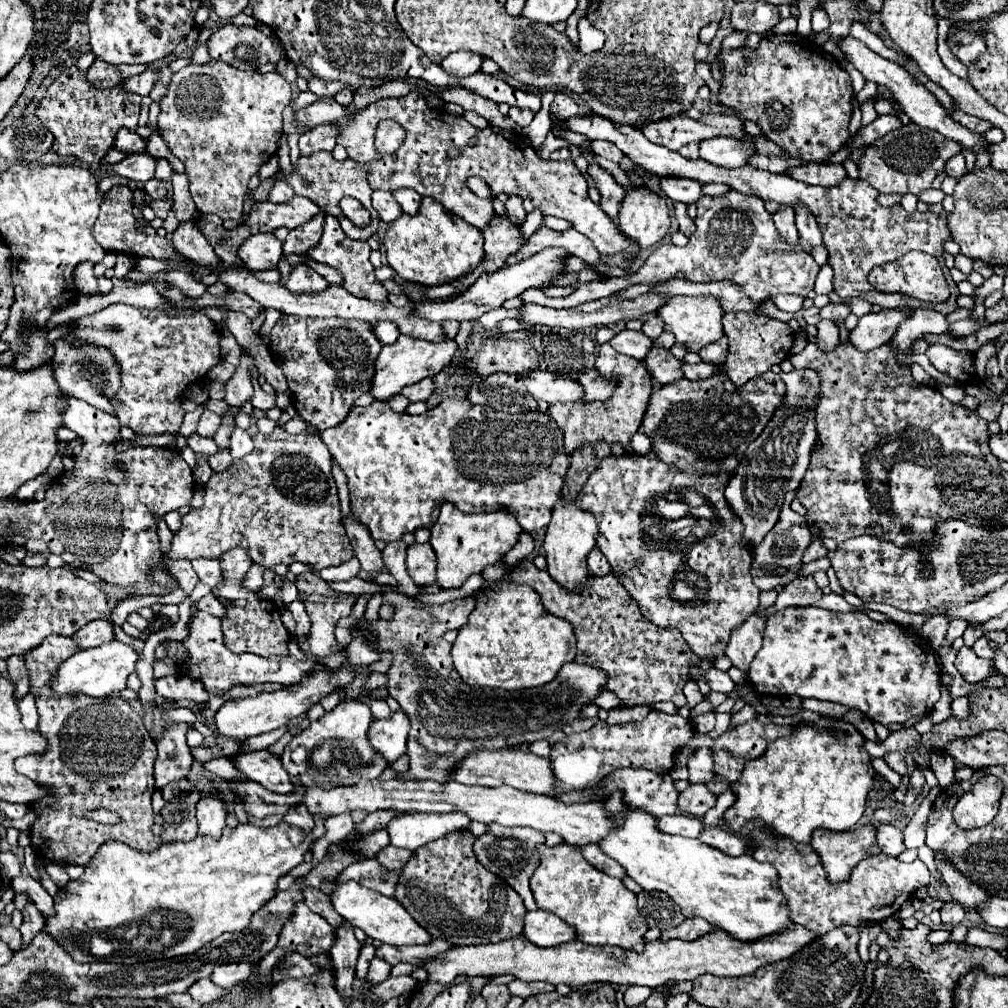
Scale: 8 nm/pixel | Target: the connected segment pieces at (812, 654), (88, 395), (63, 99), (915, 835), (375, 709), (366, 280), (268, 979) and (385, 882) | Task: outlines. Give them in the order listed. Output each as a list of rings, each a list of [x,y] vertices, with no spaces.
[[[788,607],[770,615],[764,631],[764,645],[756,653],[748,677],[760,695],[798,695],[802,699],[814,697],[842,703],[886,727],[890,723],[904,723],[914,715],[928,715],[940,699],[940,667],[934,649],[928,649],[924,641],[906,627],[894,621],[876,623],[862,611],[834,613],[818,607]]]
[[[58,339],[54,343],[54,375],[58,385],[62,387],[64,393],[82,399],[94,407],[100,407],[102,411],[112,413],[114,409],[110,407],[110,399],[116,395],[118,387],[120,387],[120,371],[116,367],[114,357],[110,355],[108,349],[100,349],[100,347],[90,347],[90,345],[80,345],[68,339]]]
[[[70,67],[68,77],[64,77],[62,85],[58,85],[56,77],[56,81],[48,87],[44,99],[40,101],[36,117],[54,135],[52,149],[58,155],[74,155],[76,159],[80,159],[80,163],[92,167],[100,163],[100,159],[106,155],[108,149],[114,147],[116,133],[122,127],[136,131],[142,97],[128,93],[126,89],[120,89],[120,85],[112,89],[98,89],[84,79],[78,81],[76,85],[70,85],[70,73],[86,73],[86,71]]]
[[[930,789],[930,793],[926,795],[926,799],[922,801],[920,809],[912,815],[910,823],[904,827],[904,845],[908,849],[918,849],[924,845],[924,839],[926,839],[926,831],[924,831],[924,823],[928,819],[928,813],[930,813],[930,807],[934,803],[934,799],[938,797],[940,789]]]
[[[361,695],[358,700],[370,707],[375,719],[388,718],[392,713],[383,699],[371,699],[367,695]]]
[[[326,215],[326,227],[324,227],[324,235],[320,239],[320,243],[308,251],[310,259],[314,261],[320,261],[320,263],[326,263],[334,269],[338,269],[344,277],[344,289],[348,289],[352,295],[356,297],[362,297],[362,299],[368,299],[368,301],[386,301],[388,297],[388,291],[382,287],[382,283],[374,277],[374,267],[372,263],[368,261],[368,255],[370,255],[370,247],[368,243],[362,243],[362,241],[352,241],[344,235],[344,231],[340,229],[340,223],[336,217],[332,215]]]
[[[298,903],[294,915],[284,925],[278,945],[260,961],[260,971],[256,975],[256,987],[260,991],[262,985],[272,985],[272,969],[286,957],[288,953],[300,953],[304,957],[312,957],[316,953],[328,953],[332,949],[332,933],[334,927],[328,925],[320,915],[312,913],[306,903]]]
[[[366,859],[362,863],[352,863],[350,867],[346,867],[340,873],[336,885],[340,885],[342,881],[348,881],[348,879],[354,879],[368,889],[394,897],[394,887],[396,887],[396,881],[400,881],[400,873],[402,873],[402,869],[390,871],[390,869],[384,869],[376,859],[372,859],[372,861]]]

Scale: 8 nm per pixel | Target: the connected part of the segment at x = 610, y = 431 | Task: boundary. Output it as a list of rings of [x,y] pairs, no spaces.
[[[608,343],[598,347],[598,359],[596,359],[596,369],[604,377],[618,377],[616,391],[612,399],[608,401],[580,401],[580,403],[554,403],[550,405],[550,413],[554,421],[560,425],[564,431],[564,445],[566,453],[576,451],[580,445],[586,443],[596,443],[600,439],[608,443],[622,443],[622,447],[632,453],[630,449],[630,437],[638,431],[640,421],[644,417],[644,409],[648,405],[648,397],[652,395],[652,385],[650,385],[650,375],[642,367],[638,359],[632,359],[628,355],[616,353]]]

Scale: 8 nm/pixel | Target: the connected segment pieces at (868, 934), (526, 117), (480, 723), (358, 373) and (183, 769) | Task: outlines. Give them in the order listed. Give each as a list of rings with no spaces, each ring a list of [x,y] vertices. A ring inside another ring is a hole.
[[[876,923],[876,925],[864,925],[864,927],[860,927],[858,929],[858,933],[860,933],[860,947],[858,947],[858,951],[860,951],[860,957],[862,957],[862,961],[864,963],[870,963],[870,957],[868,957],[868,947],[870,947],[870,943],[876,939],[876,935],[880,933],[880,925]]]
[[[510,107],[508,117],[510,117],[516,125],[520,125],[520,127],[528,127],[530,121],[534,119],[534,113],[532,113],[530,109],[516,109],[516,107]]]
[[[388,591],[384,593],[384,601],[394,603],[394,619],[364,623],[362,633],[374,629],[378,639],[372,649],[394,653],[394,663],[388,671],[388,691],[390,697],[400,703],[402,711],[408,713],[412,723],[406,751],[410,769],[396,777],[448,781],[452,767],[474,749],[502,749],[548,739],[554,731],[574,721],[580,715],[580,709],[598,697],[604,687],[606,677],[600,669],[566,663],[558,675],[542,687],[522,691],[500,691],[490,687],[474,689],[456,673],[450,657],[452,645],[444,639],[448,629],[462,627],[468,621],[468,615],[476,605],[474,597],[462,597],[444,605],[422,605],[416,599]],[[432,757],[440,761],[432,761]]]
[[[280,315],[270,331],[268,347],[276,365],[284,371],[300,419],[318,431],[340,425],[354,407],[354,401],[368,393],[368,385],[372,385],[376,337],[372,325],[364,321]]]
[[[172,725],[164,729],[164,737],[156,741],[158,747],[158,759],[156,759],[156,789],[162,789],[164,785],[184,779],[192,765],[190,747],[186,745],[186,731],[188,725]]]

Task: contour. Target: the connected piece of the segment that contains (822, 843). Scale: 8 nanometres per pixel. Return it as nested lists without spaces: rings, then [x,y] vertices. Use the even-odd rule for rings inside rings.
[[[872,823],[844,833],[816,829],[816,833],[812,833],[810,845],[820,855],[822,865],[828,873],[828,881],[832,883],[848,881],[850,871],[862,859],[880,853],[876,845],[876,827]]]

